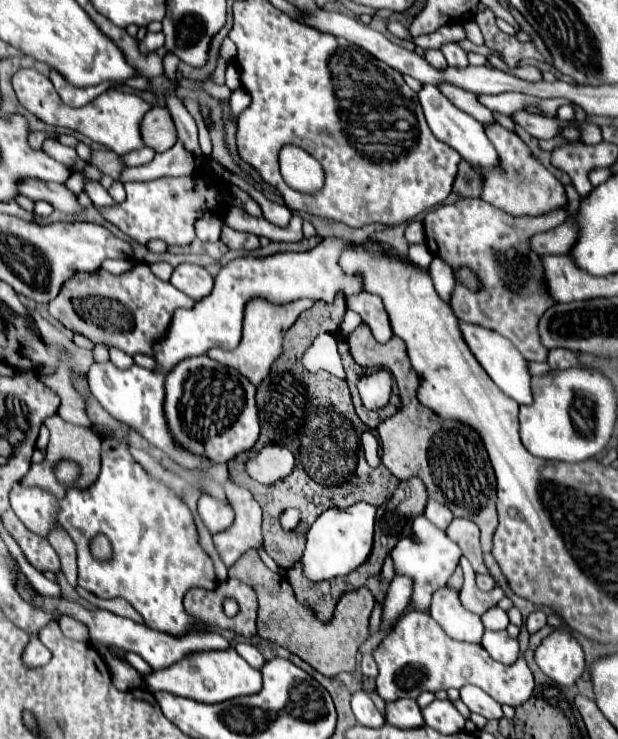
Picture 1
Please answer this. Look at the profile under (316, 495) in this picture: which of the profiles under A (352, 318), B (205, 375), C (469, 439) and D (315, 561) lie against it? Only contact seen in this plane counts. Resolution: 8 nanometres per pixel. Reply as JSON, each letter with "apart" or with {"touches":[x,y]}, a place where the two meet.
{"A":{"touches":[342,319]},"B":{"touches":[259,427]},"C":{"touches":[391,472]},"D":{"touches":[323,512]}}

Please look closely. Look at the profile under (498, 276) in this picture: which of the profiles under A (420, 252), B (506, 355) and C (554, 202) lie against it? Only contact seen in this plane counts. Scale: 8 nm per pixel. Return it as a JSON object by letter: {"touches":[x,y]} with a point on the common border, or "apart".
{"A":{"touches":[429,249]},"B":{"touches":[498,334]},"C":{"touches":[517,216]}}

